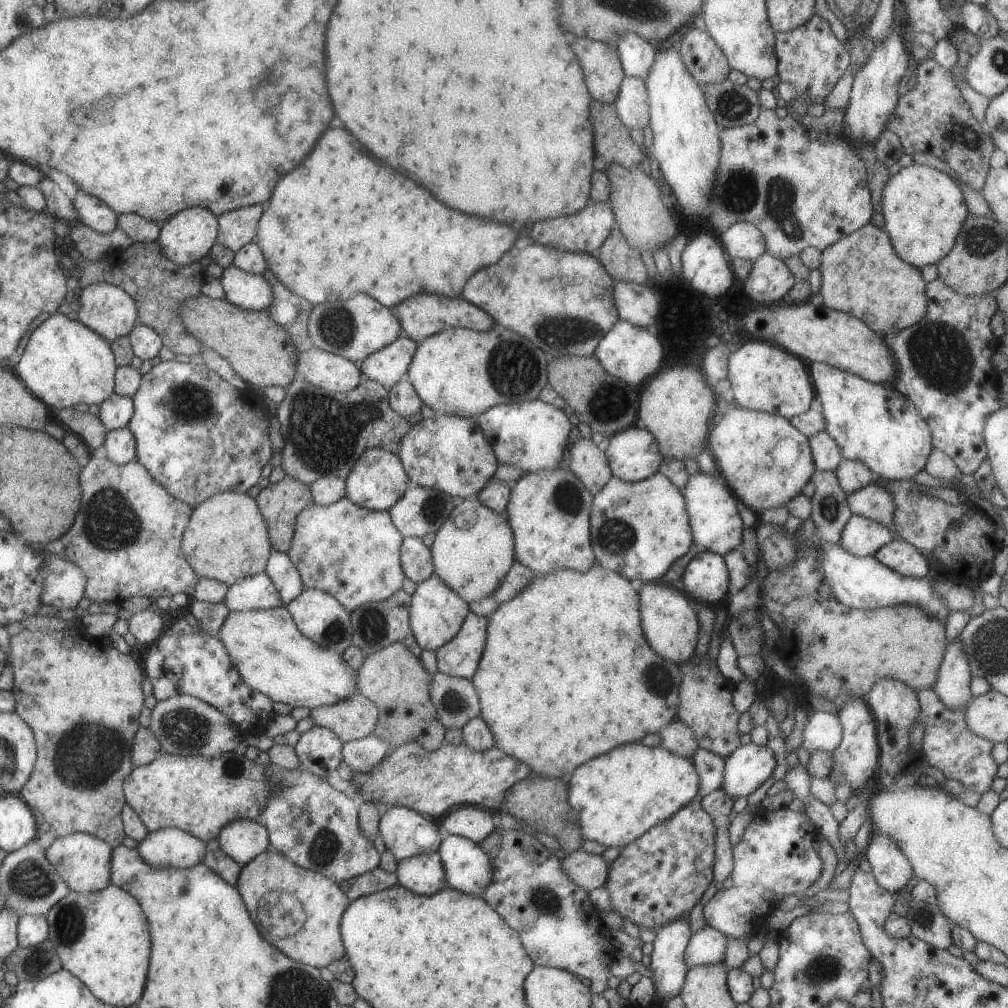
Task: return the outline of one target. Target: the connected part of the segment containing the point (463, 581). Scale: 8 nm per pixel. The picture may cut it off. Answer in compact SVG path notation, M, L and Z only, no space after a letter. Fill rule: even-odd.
M476 497L456 502L431 547L434 573L468 604L492 596L515 563L515 540L506 515L484 506Z

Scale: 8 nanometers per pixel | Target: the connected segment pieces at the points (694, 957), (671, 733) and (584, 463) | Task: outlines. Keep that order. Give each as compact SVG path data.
M710 926L692 934L685 952L687 968L724 963L728 939L725 934Z
M670 721L658 733L662 739L661 747L663 749L692 760L699 744L693 730L688 728L686 723Z
M583 438L573 444L570 452L570 470L582 481L592 496L598 494L613 477L606 453L592 440Z

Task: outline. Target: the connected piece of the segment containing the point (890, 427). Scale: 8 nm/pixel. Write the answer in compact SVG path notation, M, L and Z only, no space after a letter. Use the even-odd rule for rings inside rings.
M821 362L812 363L810 374L815 394L822 403L825 431L842 449L844 459L863 462L886 481L910 481L925 469L934 449L930 425L892 383L871 383Z

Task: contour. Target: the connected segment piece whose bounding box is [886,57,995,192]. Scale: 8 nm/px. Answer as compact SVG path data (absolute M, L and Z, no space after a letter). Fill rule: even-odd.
M926 58L917 69L915 87L910 92L901 91L899 105L890 115L886 128L900 138L904 154L930 152L947 162L962 182L981 192L991 169L990 156L994 154L995 143L972 115L970 105L953 79L951 71L934 59Z

